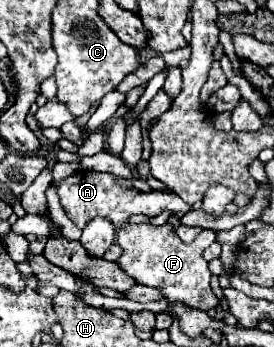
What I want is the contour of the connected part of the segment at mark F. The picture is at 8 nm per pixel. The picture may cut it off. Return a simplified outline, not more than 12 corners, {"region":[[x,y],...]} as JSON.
{"region":[[126,224],[116,264],[168,302],[218,306],[202,252],[170,224]]}

